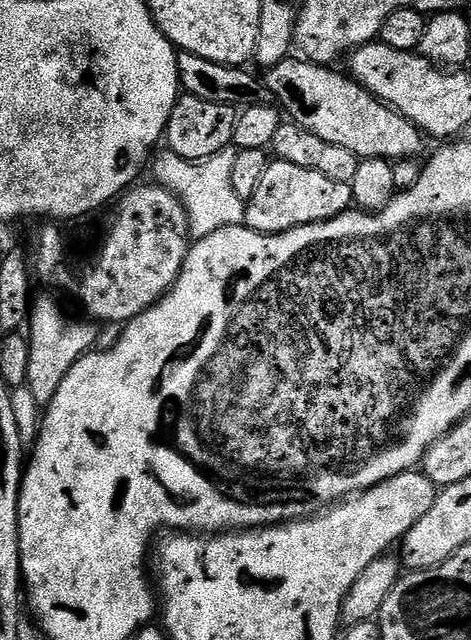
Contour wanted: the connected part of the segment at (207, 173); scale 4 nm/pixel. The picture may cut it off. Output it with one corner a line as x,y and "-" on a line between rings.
227,146
218,155
207,161
196,162
181,159
175,152
163,149
152,158
150,172
152,180
169,190
186,209
190,231
194,240
208,237
213,232
226,226
237,226
245,223
244,211
246,202
242,201
233,189
234,160
238,150

